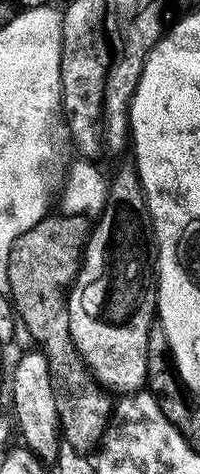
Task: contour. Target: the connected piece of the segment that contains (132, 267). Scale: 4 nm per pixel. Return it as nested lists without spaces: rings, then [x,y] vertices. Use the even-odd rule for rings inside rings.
[[[127,166],[115,177],[110,177],[107,202],[94,221],[91,237],[83,249],[83,262],[67,298],[69,332],[73,334],[73,342],[96,380],[112,393],[138,392],[147,383],[147,343],[149,330],[157,316],[158,294],[155,229],[151,226],[151,215],[139,173],[134,167]]]

